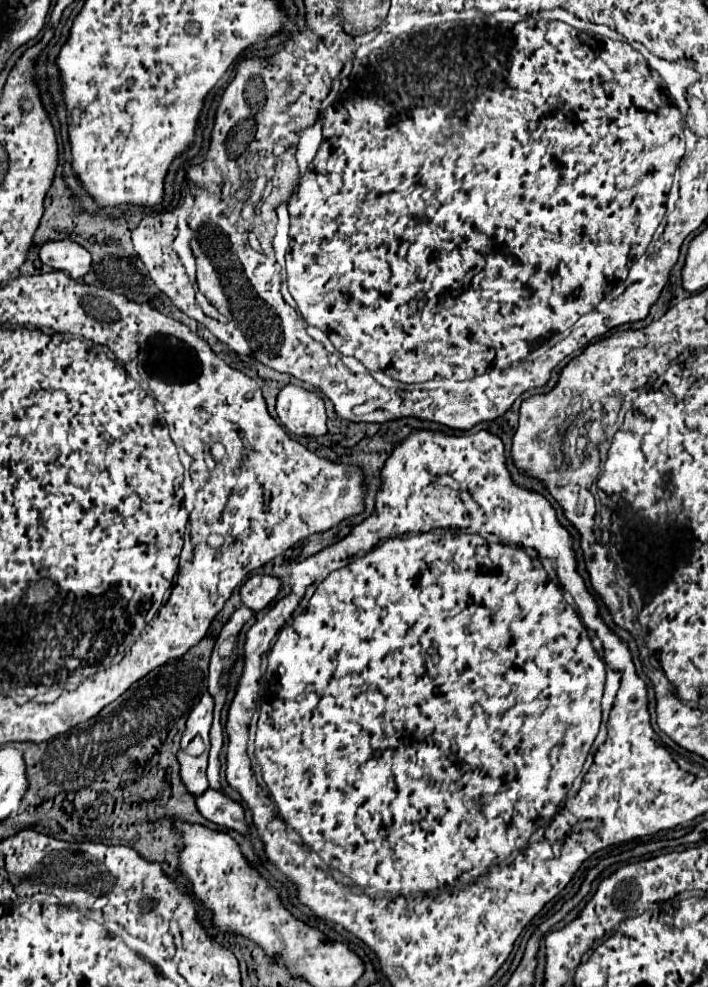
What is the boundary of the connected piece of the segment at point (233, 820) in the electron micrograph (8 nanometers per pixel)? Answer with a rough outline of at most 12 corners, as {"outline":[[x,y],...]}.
{"outline":[[216,790],[196,798],[200,814],[248,836],[244,808]]}

